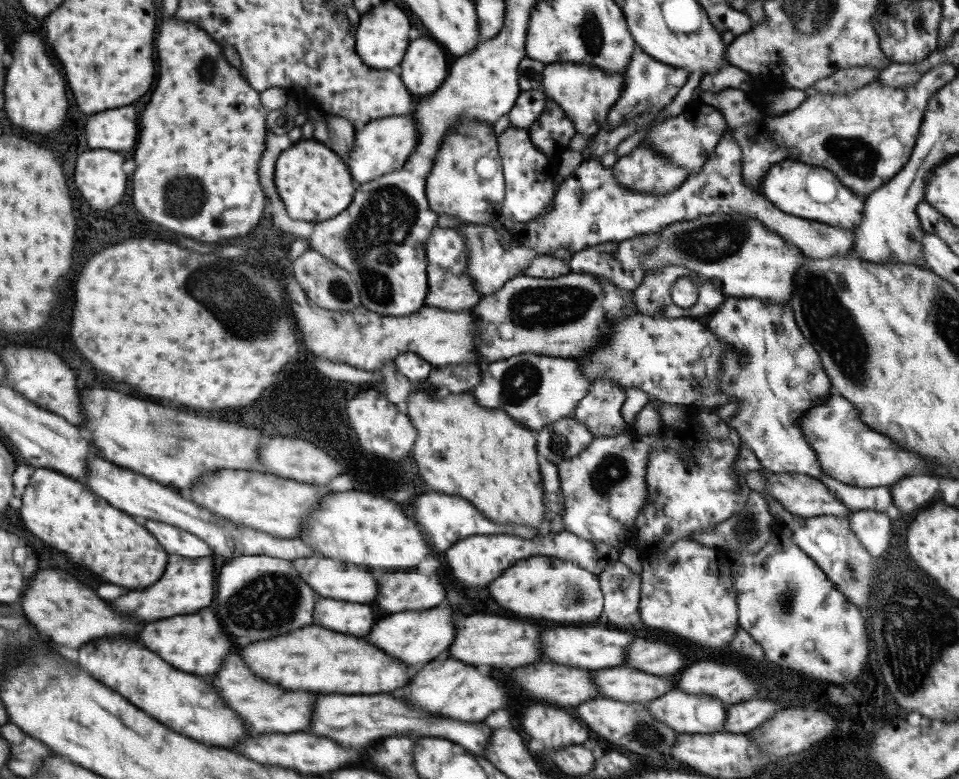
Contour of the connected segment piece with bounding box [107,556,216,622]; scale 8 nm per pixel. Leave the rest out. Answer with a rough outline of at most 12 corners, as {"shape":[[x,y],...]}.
{"shape":[[167,556],[149,588],[123,594],[117,612],[151,622],[213,600],[211,558]]}

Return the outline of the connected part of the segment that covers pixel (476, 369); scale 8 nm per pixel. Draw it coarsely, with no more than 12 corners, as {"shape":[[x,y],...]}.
{"shape":[[480,365],[434,367],[431,386],[449,394],[470,393]]}

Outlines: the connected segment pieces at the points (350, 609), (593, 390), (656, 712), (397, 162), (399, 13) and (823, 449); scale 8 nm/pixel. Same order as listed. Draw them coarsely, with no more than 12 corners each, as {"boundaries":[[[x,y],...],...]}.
{"boundaries":[[[321,598],[313,624],[341,634],[365,636],[373,610]],[[595,379],[571,412],[591,436],[617,436],[623,387]],[[673,689],[649,714],[677,733],[723,732],[727,705]],[[410,114],[354,130],[347,166],[355,182],[392,173],[418,141]],[[385,2],[360,15],[354,47],[375,70],[397,66],[411,24]],[[828,394],[801,416],[821,472],[889,488],[927,464]]]}

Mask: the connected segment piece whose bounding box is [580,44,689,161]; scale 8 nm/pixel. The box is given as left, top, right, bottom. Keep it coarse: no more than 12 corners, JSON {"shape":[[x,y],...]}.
{"shape":[[636,44],[624,87],[580,152],[615,151],[675,98],[689,72]]}

